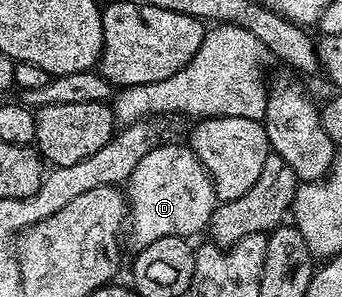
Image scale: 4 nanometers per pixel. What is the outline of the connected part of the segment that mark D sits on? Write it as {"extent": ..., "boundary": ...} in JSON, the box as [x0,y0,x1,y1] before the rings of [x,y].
{"extent":[124,143,219,247],"boundary":[[[186,143],[155,145],[148,155],[144,155],[144,159],[140,159],[140,163],[136,163],[136,171],[132,171],[130,180],[125,182],[124,192],[128,202],[128,233],[130,229],[131,235],[134,236],[135,246],[138,247],[165,237],[193,238],[193,233],[198,233],[201,229],[203,232],[209,226],[214,214],[214,206],[219,204],[208,171],[200,163],[200,159],[196,159],[196,155]]]}

